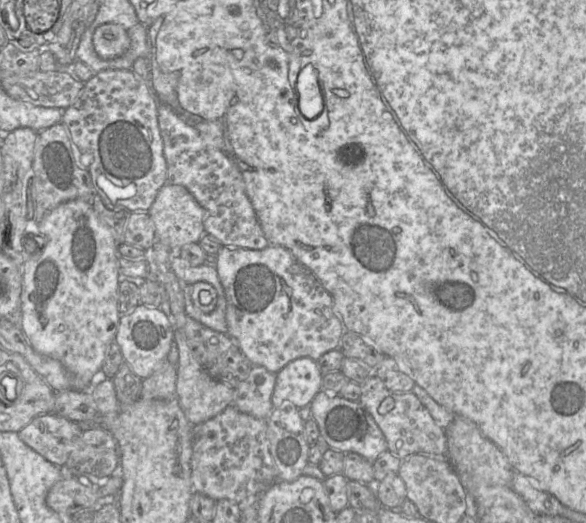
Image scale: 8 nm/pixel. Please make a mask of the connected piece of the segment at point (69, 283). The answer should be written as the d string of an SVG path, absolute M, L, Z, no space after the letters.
M69 200L53 209L38 225L39 232L45 238L45 248L38 259L29 259L22 265L21 291L21 330L28 338L33 349L62 363L70 376L70 387L77 391L90 390L93 376L102 368L106 351L113 341L121 319L118 311L119 288L119 252L118 245L110 229L98 219L92 205L83 200Z

